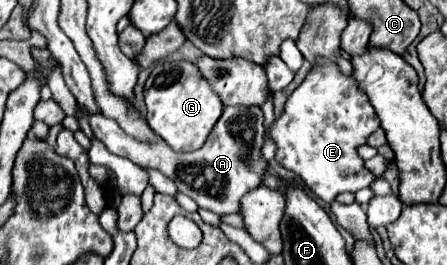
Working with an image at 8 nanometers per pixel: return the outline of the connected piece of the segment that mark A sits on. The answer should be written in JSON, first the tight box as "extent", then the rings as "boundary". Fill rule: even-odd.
{"extent":[76,104,266,216],"boundary":[[[78,104],[76,110],[90,122],[94,136],[102,140],[112,154],[130,158],[138,166],[160,170],[170,180],[174,180],[178,190],[190,196],[198,204],[198,208],[212,210],[220,216],[238,212],[240,198],[252,188],[258,188],[262,174],[266,172],[266,162],[260,158],[260,148],[264,144],[264,118],[258,106],[226,106],[220,120],[212,128],[204,148],[192,152],[174,152],[162,140],[160,144],[156,144],[156,148],[144,148],[144,144],[136,144],[136,140],[124,136],[114,120],[92,114],[82,104]]]}

